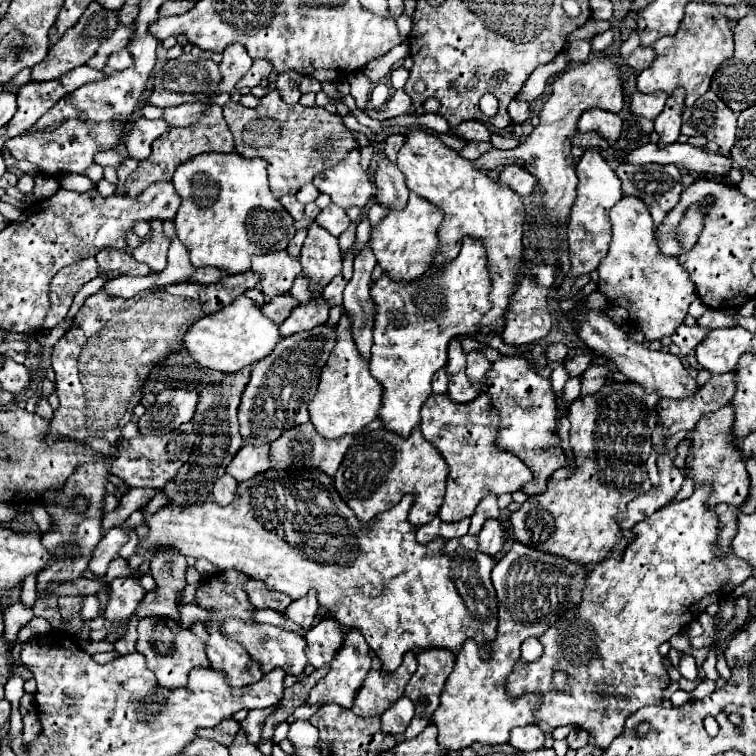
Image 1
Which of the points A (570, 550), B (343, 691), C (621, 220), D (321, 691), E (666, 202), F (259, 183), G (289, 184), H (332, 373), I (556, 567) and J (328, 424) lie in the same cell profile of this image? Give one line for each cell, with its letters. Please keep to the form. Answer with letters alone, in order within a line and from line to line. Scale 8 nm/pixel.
A
B D
C
E
F
G
H J
I

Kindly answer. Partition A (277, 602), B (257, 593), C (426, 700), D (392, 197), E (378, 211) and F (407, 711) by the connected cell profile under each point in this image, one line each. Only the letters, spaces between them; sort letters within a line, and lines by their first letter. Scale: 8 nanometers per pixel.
A B
C
D
E
F

